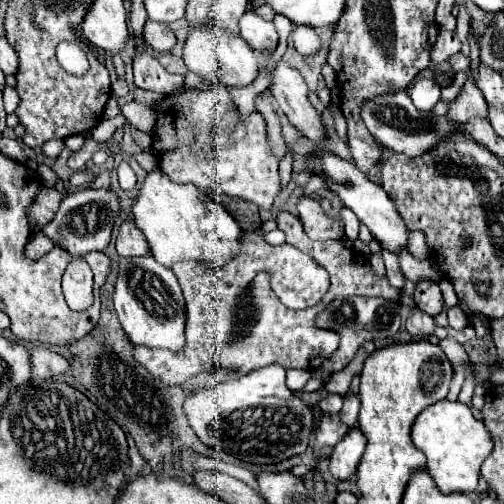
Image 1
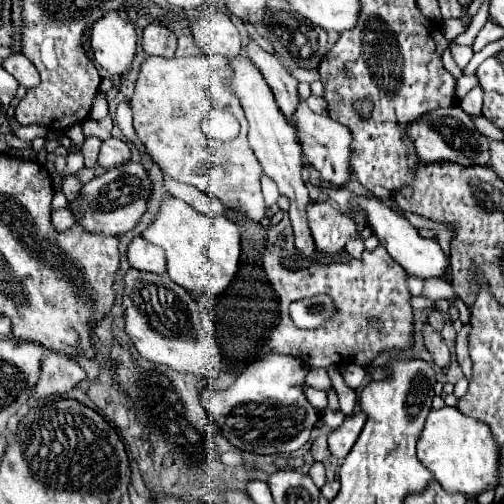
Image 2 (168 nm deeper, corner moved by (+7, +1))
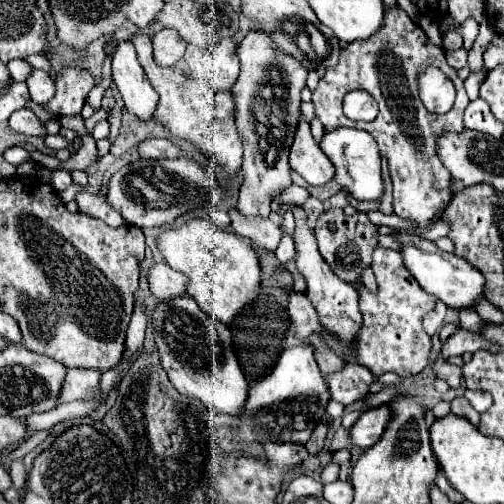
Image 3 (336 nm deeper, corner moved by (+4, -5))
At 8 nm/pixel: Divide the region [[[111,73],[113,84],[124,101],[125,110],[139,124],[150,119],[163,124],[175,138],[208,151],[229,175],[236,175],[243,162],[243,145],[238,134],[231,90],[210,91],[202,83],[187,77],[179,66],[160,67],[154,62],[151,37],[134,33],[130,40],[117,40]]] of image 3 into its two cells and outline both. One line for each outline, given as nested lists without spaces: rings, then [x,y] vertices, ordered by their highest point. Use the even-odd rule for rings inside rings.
[[[134,33],[130,41],[133,45],[133,49],[136,51],[140,66],[144,68],[144,72],[146,72],[152,87],[158,92],[159,101],[153,119],[163,124],[175,138],[189,142],[201,151],[208,151],[208,153],[220,163],[220,167],[223,168],[227,174],[236,175],[241,169],[243,162],[243,145],[235,122],[235,106],[231,90],[210,91],[210,89],[204,87],[202,83],[198,83],[198,81],[187,77],[186,71],[179,69],[178,65],[168,68],[160,67],[160,65],[154,62],[151,37],[144,33]]]
[[[117,40],[115,48],[111,63],[113,84],[122,95],[125,110],[132,113],[139,124],[146,123],[155,114],[159,101],[158,92],[140,66],[131,41]]]

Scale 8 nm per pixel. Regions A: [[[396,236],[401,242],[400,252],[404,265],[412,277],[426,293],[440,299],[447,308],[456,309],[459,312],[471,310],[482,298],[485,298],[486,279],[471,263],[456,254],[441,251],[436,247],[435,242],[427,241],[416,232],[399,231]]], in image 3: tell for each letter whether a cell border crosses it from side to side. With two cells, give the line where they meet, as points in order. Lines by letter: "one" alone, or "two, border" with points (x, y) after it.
A: one

